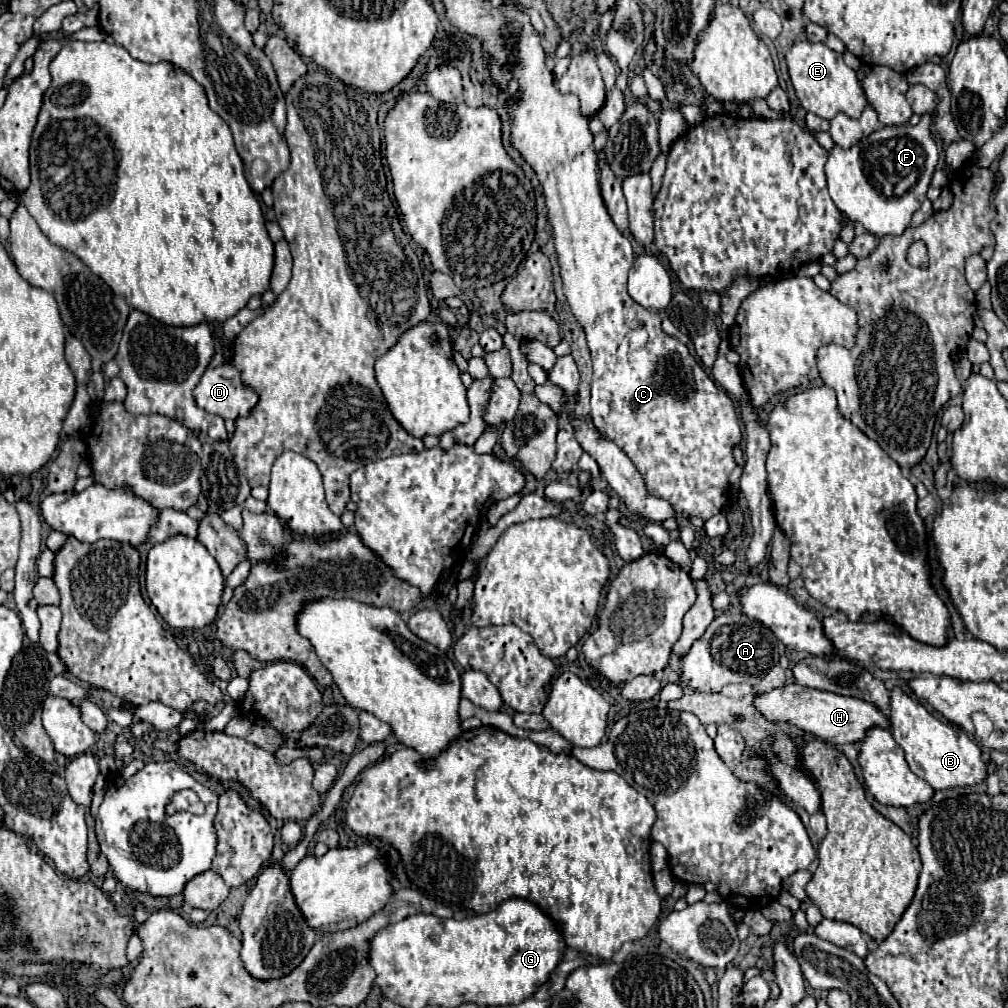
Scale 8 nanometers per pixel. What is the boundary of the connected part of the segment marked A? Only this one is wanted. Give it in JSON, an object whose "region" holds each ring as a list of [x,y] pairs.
{"region":[[[721,613],[681,659],[681,683],[705,693],[717,693],[729,683],[757,685],[777,663],[779,641],[771,629],[743,613]]]}

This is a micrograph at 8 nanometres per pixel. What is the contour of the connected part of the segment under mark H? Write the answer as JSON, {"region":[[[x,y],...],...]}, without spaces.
{"region":[[[799,683],[783,685],[781,689],[771,689],[769,693],[761,693],[753,701],[755,709],[773,723],[791,723],[807,733],[813,733],[815,737],[831,743],[857,743],[865,737],[865,731],[871,727],[887,727],[887,717],[871,703],[855,699],[855,697],[843,697],[829,691],[819,691],[811,687],[803,687]]]}

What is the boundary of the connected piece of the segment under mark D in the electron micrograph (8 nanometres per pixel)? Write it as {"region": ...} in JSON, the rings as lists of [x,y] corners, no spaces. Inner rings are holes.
{"region":[[[233,365],[207,367],[199,385],[193,389],[197,407],[223,419],[249,415],[257,405],[257,393],[243,385],[239,371]]]}

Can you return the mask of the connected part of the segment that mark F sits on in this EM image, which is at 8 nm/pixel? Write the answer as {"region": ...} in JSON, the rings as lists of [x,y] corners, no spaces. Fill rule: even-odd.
{"region":[[[923,115],[915,127],[909,123],[879,127],[877,133],[861,139],[851,149],[841,149],[839,145],[833,147],[825,165],[829,195],[839,211],[869,233],[877,237],[901,235],[925,199],[937,159],[939,151],[931,137],[929,115]],[[865,157],[879,157],[879,167],[865,163]]]}

